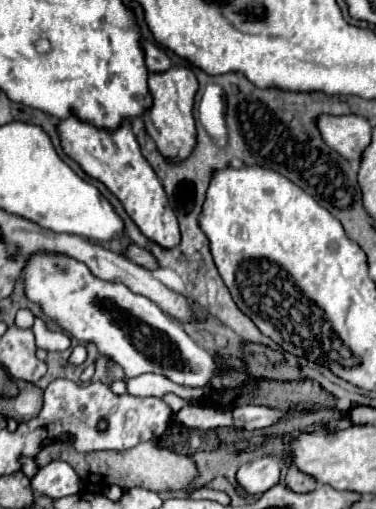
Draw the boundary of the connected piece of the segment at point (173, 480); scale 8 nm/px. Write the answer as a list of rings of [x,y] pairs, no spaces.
[[[55,441],[55,443],[49,443],[47,447],[43,447],[35,455],[35,463],[39,467],[43,467],[51,461],[67,461],[83,481],[91,481],[97,485],[119,485],[121,489],[145,487],[145,489],[151,489],[157,493],[191,489],[191,485],[195,483],[195,477],[197,477],[197,465],[191,457],[187,459],[187,455],[177,455],[175,451],[157,447],[155,441],[139,443],[125,451],[99,451],[99,453],[79,453],[79,451],[75,451],[73,445],[69,445],[65,441]]]

